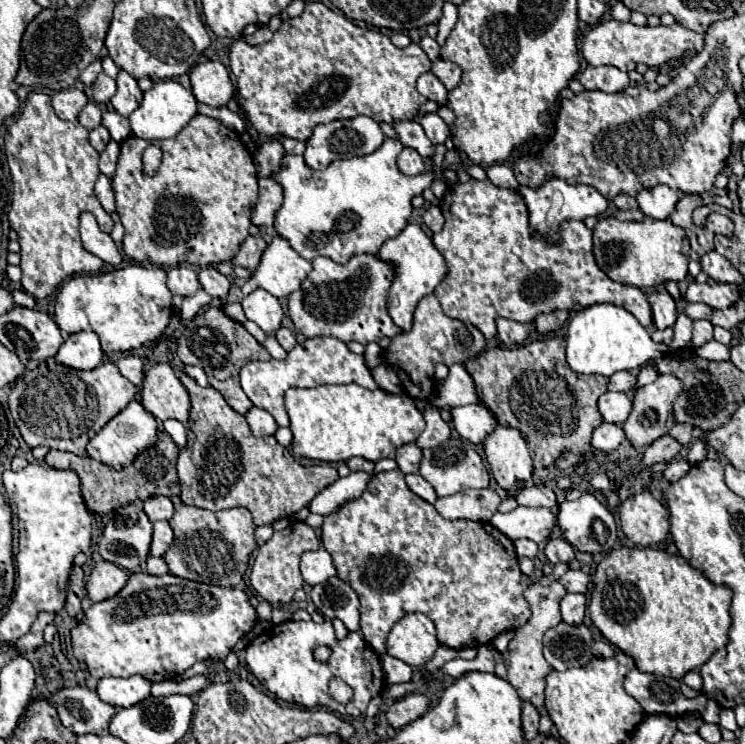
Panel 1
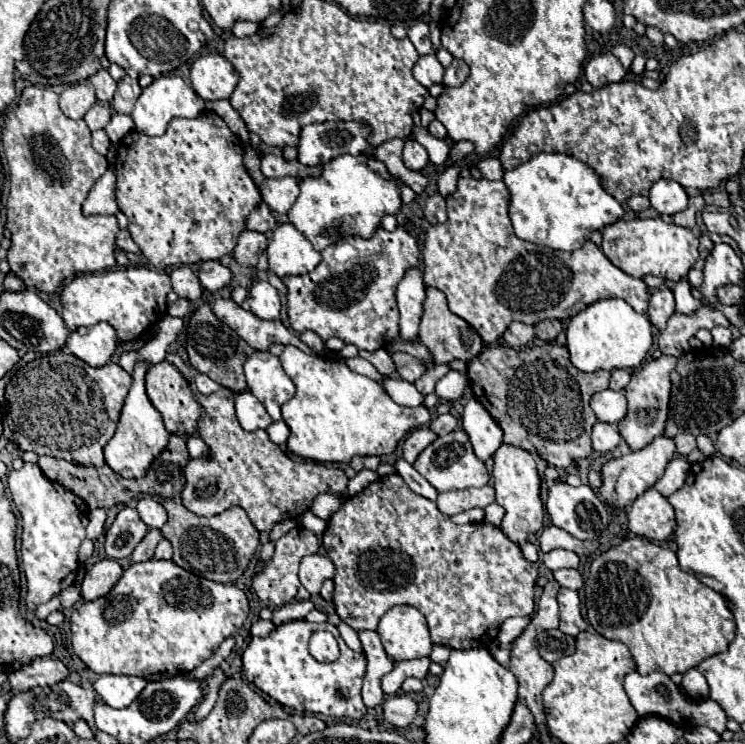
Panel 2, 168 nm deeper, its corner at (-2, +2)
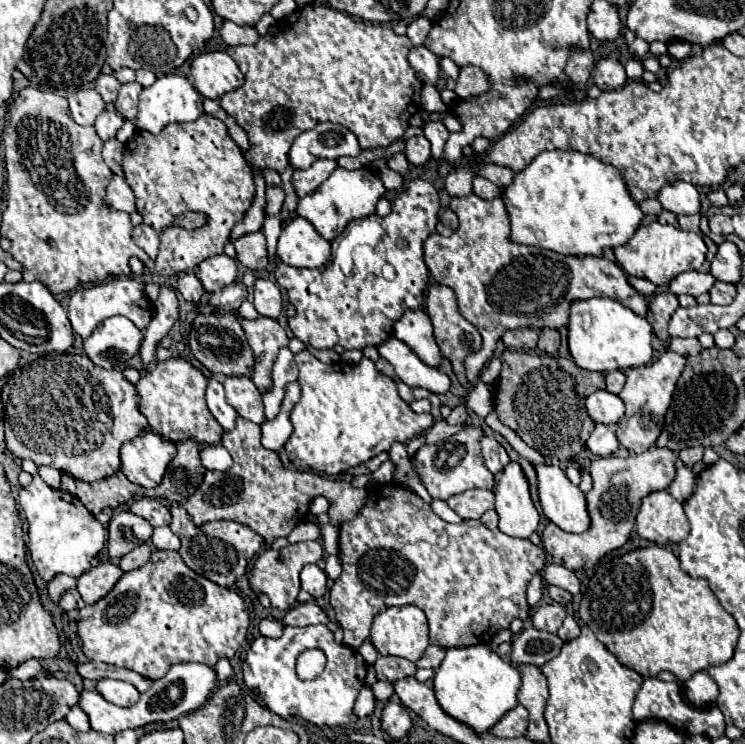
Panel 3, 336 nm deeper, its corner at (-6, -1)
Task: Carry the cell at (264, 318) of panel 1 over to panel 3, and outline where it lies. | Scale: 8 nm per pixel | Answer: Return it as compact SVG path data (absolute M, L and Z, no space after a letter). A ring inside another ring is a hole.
M258 278L254 284L254 308L260 316L278 318L282 310L282 294L272 280Z

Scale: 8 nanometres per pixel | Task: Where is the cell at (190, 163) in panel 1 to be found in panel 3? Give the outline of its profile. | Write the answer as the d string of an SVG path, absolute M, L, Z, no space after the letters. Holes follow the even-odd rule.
M202 114L194 122L174 122L168 124L160 134L150 134L144 130L136 130L134 136L124 146L124 178L136 196L136 210L142 216L144 224L154 228L160 234L160 248L154 260L156 272L162 276L174 276L184 270L198 266L202 260L210 256L218 256L224 252L224 246L230 242L232 228L244 218L246 210L254 198L254 180L252 168L246 162L242 150L230 138L224 122L210 114ZM188 212L204 214L206 222L202 228L180 228L176 220Z

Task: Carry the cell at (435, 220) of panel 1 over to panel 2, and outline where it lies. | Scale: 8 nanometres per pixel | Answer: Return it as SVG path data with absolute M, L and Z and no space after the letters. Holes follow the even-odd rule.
M432 195L428 201L426 201L426 207L424 207L424 215L426 219L434 225L434 223L444 223L448 219L446 215L446 199L442 195Z

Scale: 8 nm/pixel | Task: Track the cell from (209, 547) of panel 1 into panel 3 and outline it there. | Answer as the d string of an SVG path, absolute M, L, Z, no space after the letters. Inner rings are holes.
M174 504L170 508L170 512L172 512L170 530L182 542L182 548L178 550L178 554L182 556L184 564L188 568L192 568L194 572L200 572L208 580L216 582L218 586L232 588L246 574L248 562L260 552L260 548L264 544L262 536L258 536L254 530L246 528L246 524L240 524L234 520L218 520L218 522L206 522L202 526L196 526L194 520L190 518L190 514L182 506Z

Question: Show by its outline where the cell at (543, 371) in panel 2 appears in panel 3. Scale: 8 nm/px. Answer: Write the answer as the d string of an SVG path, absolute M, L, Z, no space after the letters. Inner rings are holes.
M504 350L500 360L502 370L494 394L494 410L498 410L500 422L546 458L562 462L580 454L594 430L594 420L586 412L586 396L606 388L604 374L586 372L570 358L550 356L546 352L528 354Z

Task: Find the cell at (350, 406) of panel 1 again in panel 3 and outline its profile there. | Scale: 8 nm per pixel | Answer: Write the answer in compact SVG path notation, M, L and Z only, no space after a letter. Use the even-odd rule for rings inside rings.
M302 350L294 355L294 360L299 369L298 382L302 388L302 396L292 408L290 420L292 420L294 432L284 448L290 462L298 470L314 470L320 474L338 476L340 472L346 472L374 458L380 452L388 452L394 440L402 440L402 444L406 444L408 440L412 440L414 436L420 436L426 428L434 424L432 414L412 412L410 406L398 396L394 380L380 374L374 362L368 358L362 358L360 364L344 364L344 362L324 364L308 350Z

